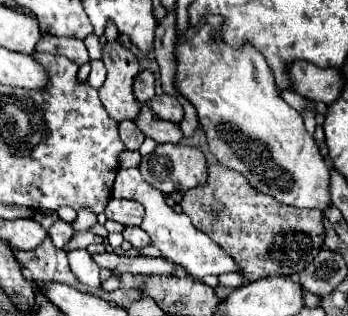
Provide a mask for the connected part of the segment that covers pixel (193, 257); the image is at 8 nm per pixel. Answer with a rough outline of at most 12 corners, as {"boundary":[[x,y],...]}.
{"boundary":[[138,168],[118,170],[114,198],[146,208],[142,230],[192,278],[236,272],[234,260]]}

